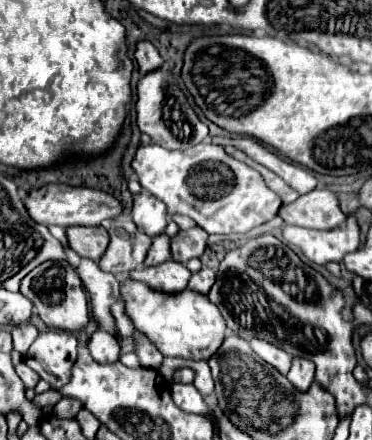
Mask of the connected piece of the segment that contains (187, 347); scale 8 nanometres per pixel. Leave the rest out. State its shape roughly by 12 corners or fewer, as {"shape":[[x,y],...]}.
{"shape":[[131,281],[121,299],[165,357],[209,361],[225,321],[203,293]]}

